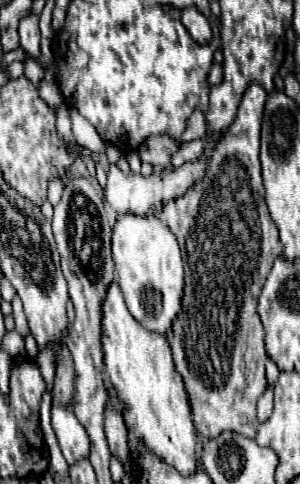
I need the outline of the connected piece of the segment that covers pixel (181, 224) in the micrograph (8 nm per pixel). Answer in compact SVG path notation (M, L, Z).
M251 83L241 99L239 111L231 127L221 135L211 167L205 179L189 189L183 197L163 205L159 217L165 219L169 229L179 241L185 261L185 295L183 311L173 321L173 361L177 373L185 381L185 389L191 399L191 417L195 429L205 439L215 439L221 431L233 431L249 439L257 431L257 399L265 391L265 347L263 327L257 315L257 297L273 267L273 261L283 253L277 227L265 205L265 189L261 183L259 165L259 133L261 117L267 101L267 91L259 83Z

